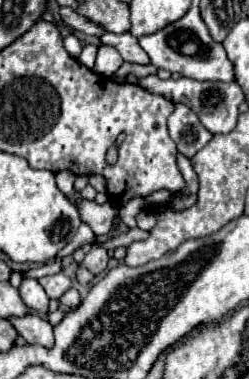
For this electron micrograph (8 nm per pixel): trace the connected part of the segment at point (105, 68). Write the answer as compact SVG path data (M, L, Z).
M101 44L101 46L99 46L99 54L97 54L97 62L95 62L93 72L101 74L101 76L111 76L121 64L123 64L121 54L119 54L113 46Z

